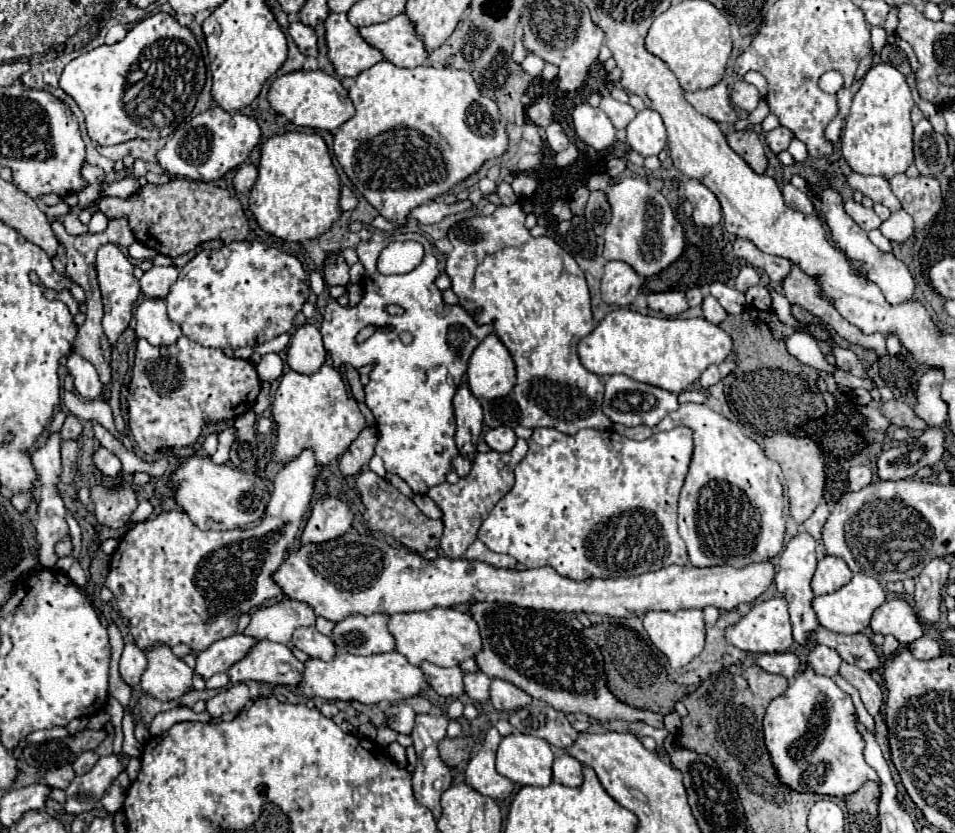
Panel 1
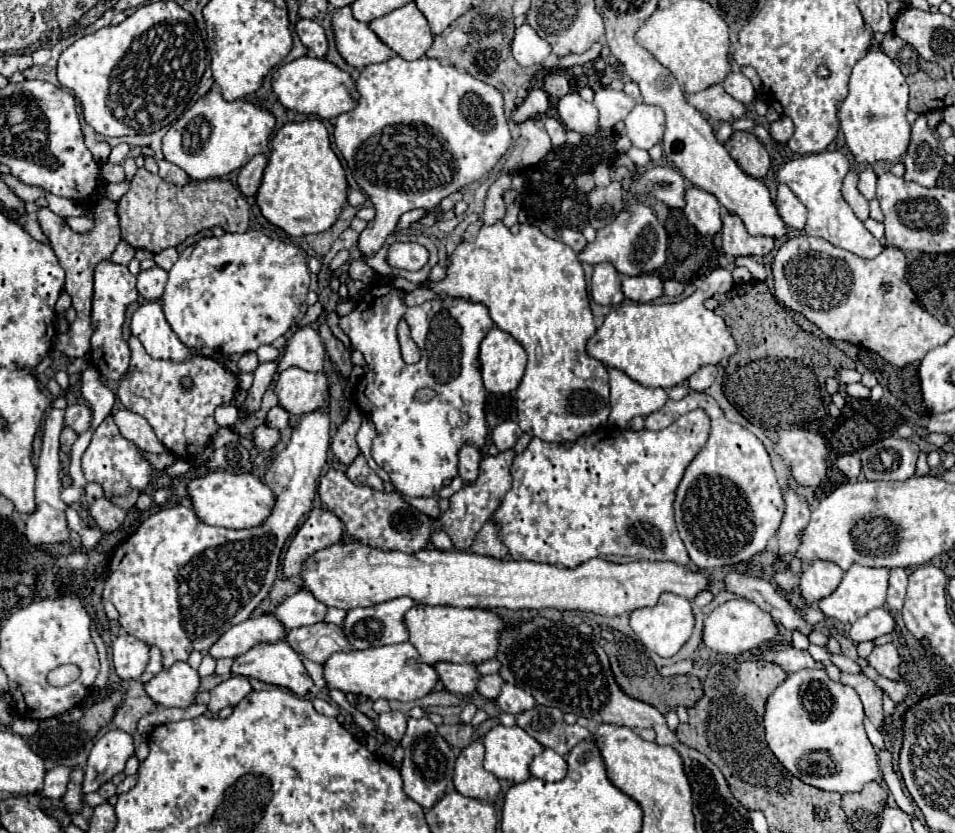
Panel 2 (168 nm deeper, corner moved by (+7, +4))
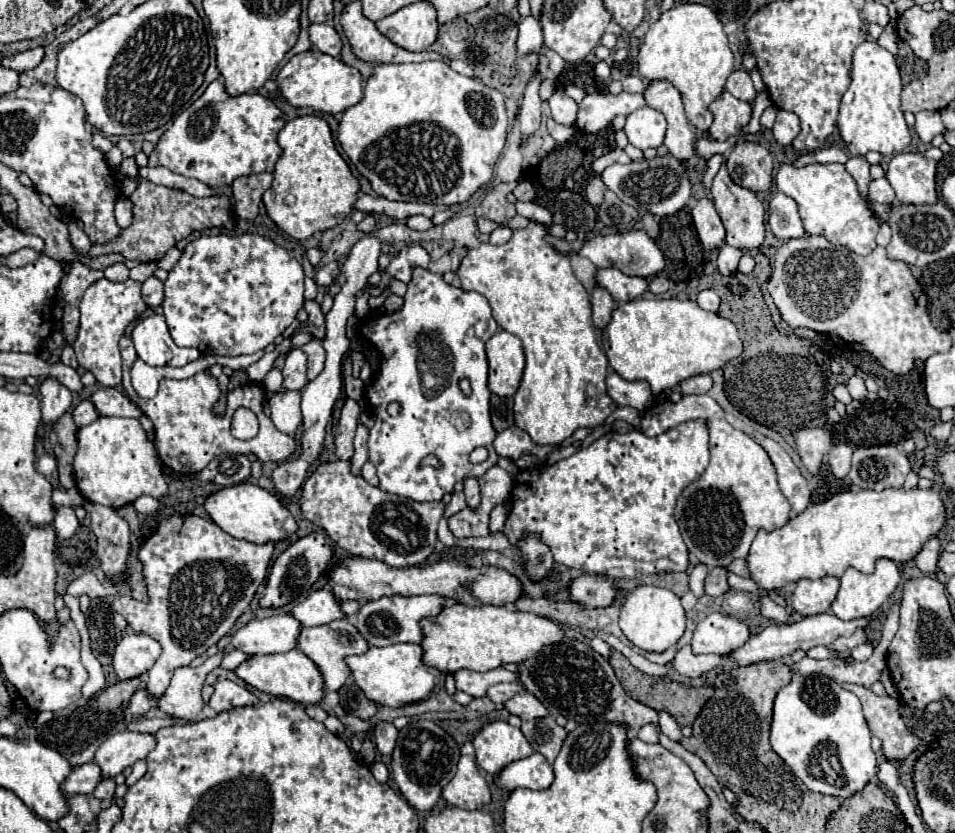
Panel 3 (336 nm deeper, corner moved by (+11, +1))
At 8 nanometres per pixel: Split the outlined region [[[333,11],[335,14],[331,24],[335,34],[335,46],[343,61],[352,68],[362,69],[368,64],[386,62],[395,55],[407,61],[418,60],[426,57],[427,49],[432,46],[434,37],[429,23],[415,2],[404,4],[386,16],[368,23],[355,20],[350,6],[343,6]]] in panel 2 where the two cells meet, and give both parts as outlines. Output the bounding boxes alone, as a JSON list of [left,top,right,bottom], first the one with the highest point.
[[368,2,434,60],[333,6,396,69]]

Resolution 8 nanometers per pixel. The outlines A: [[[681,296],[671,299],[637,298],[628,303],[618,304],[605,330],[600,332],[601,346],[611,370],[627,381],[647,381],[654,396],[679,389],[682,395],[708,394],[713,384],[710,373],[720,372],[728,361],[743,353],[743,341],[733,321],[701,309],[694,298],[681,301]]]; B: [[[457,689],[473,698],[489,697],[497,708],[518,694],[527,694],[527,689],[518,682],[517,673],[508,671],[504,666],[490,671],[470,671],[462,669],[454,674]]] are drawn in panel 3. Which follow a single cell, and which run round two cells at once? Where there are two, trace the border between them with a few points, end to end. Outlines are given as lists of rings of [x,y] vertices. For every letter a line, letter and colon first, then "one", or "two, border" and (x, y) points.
A: two, border (709, 374), (701, 373), (684, 378), (676, 386), (677, 388)
B: two, border (517, 682), (497, 682), (486, 691), (486, 695)

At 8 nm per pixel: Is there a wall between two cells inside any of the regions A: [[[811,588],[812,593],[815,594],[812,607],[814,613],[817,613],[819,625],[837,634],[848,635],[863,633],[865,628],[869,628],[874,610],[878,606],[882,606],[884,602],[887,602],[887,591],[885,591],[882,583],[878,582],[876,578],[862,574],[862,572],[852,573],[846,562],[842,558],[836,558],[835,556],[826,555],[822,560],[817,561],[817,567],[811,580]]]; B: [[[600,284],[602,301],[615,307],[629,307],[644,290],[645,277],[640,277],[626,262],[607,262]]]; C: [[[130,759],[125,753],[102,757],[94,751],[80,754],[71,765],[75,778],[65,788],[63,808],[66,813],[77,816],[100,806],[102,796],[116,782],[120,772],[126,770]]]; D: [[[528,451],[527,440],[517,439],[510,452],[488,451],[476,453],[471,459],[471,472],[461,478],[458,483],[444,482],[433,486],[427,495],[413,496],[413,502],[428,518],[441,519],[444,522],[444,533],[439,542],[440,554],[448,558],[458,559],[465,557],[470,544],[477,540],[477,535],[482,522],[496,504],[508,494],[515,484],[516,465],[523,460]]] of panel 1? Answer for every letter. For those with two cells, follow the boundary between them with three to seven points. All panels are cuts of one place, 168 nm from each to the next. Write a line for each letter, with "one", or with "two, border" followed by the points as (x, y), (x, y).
A: two, border (853, 573), (849, 580), (837, 590), (815, 596)
B: one
C: two, border (99, 757), (88, 771), (75, 776)
D: two, border (427, 494), (440, 508), (442, 512), (441, 518)

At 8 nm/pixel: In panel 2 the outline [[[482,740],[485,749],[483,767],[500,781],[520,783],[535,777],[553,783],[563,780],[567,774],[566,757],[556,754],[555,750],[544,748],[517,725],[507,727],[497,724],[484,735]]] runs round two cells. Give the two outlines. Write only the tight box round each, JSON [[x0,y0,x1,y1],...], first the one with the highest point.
[[482,724,544,783],[531,748,567,783]]

